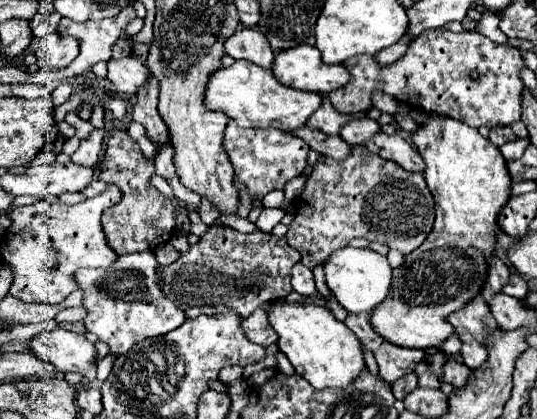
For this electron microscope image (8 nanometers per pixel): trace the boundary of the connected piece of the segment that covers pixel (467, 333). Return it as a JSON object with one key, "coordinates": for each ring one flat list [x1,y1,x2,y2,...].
{"coordinates":[[476,296,464,308,448,314,446,322,450,322,454,326,454,334,462,342,460,354,462,354,464,364,470,370,482,366,482,362,486,360,486,348,482,348,480,342,490,330,498,328,498,324,492,318,484,298]]}

